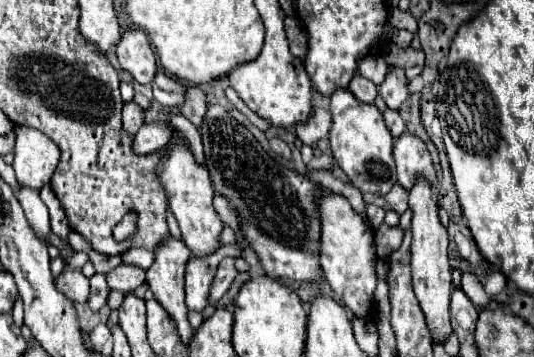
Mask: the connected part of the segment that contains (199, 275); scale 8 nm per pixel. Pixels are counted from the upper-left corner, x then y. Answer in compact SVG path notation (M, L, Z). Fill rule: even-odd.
M228 245L227 251L217 251L207 257L191 257L187 263L185 273L185 293L187 293L187 307L191 311L203 311L207 307L211 283L215 279L217 267L225 257L238 257L239 249L235 245Z

